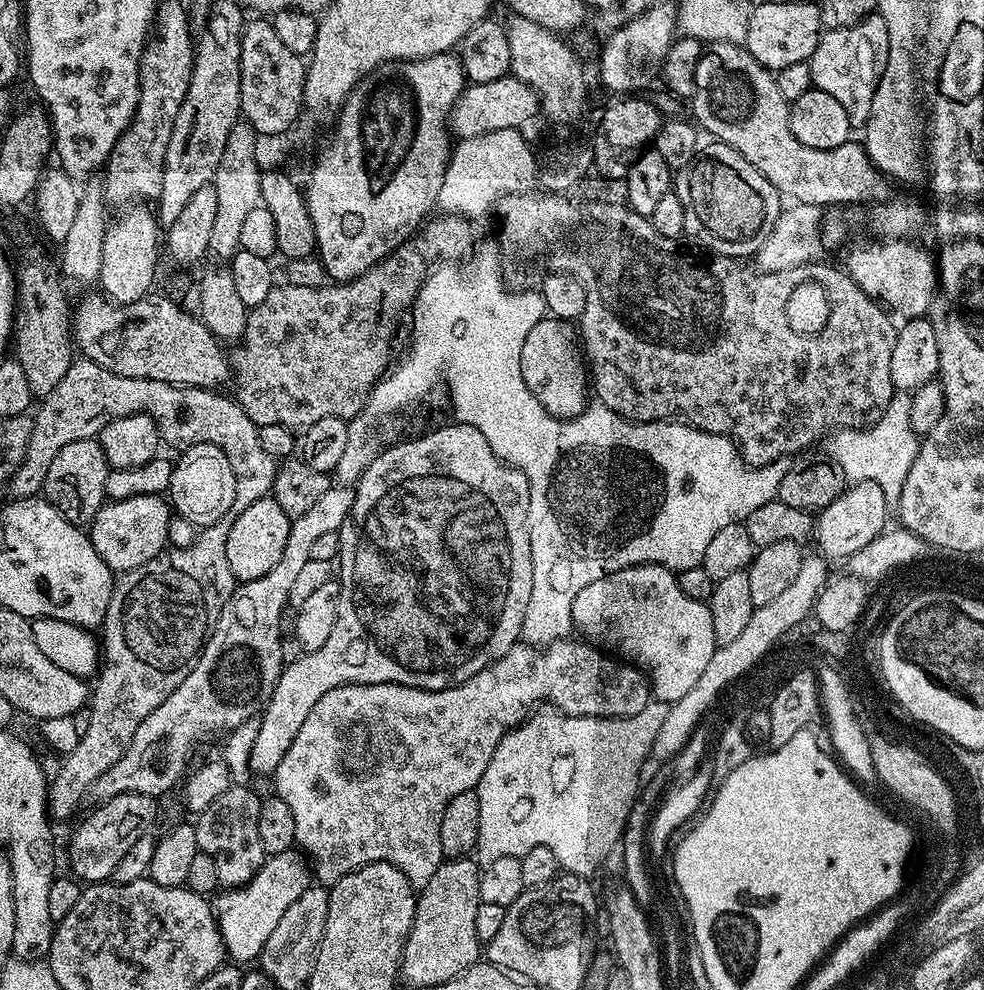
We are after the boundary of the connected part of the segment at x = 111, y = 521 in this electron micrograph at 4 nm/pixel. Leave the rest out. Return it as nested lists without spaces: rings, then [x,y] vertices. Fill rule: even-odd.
[[[163,495],[131,496],[121,500],[108,500],[92,519],[90,535],[94,550],[112,568],[113,573],[123,574],[156,560],[168,544],[168,527],[174,512]]]

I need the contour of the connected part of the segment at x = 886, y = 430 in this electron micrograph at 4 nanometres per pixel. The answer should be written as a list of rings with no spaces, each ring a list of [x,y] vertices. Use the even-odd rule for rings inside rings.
[[[893,391],[892,400],[884,417],[867,428],[841,428],[827,437],[827,455],[831,456],[838,466],[842,466],[842,474],[846,474],[849,482],[878,482],[886,494],[889,505],[900,503],[902,484],[906,482],[906,474],[910,474],[910,466],[914,466],[914,458],[920,449],[921,437],[910,426],[910,402],[912,393]]]

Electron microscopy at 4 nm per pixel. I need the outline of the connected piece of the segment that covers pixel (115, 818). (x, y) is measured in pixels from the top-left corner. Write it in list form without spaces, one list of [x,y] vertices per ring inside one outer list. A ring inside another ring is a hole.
[[[120,792],[114,798],[99,801],[96,809],[77,826],[72,832],[72,841],[68,844],[68,860],[72,863],[72,872],[83,882],[104,882],[111,877],[112,871],[122,861],[130,846],[142,838],[148,831],[148,827],[156,820],[157,801],[146,794],[137,792]]]

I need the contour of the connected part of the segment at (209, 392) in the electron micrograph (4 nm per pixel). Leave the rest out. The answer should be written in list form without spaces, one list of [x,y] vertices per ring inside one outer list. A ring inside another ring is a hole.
[[[73,359],[70,370],[66,370],[66,378],[54,386],[49,396],[39,401],[40,409],[39,404],[35,409],[26,458],[8,481],[7,491],[13,492],[11,495],[16,498],[35,497],[43,489],[46,470],[50,470],[50,462],[54,462],[62,446],[99,437],[110,422],[141,412],[156,423],[165,445],[210,443],[226,454],[235,479],[231,515],[242,514],[246,506],[254,506],[271,493],[278,462],[266,454],[266,450],[262,450],[258,426],[250,414],[246,414],[246,410],[242,410],[231,395],[220,394],[210,388],[185,388],[182,384],[146,378],[122,378],[98,366],[93,360]]]

